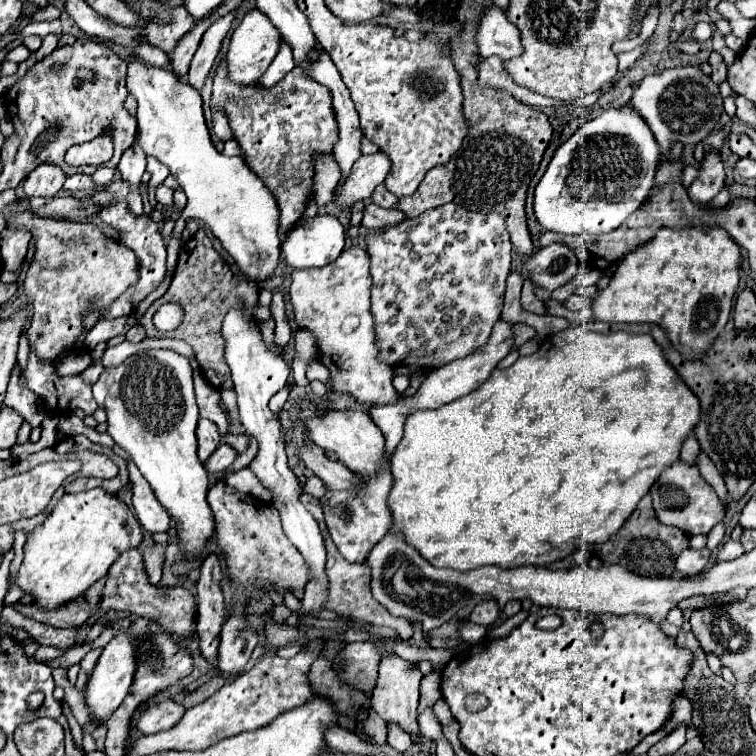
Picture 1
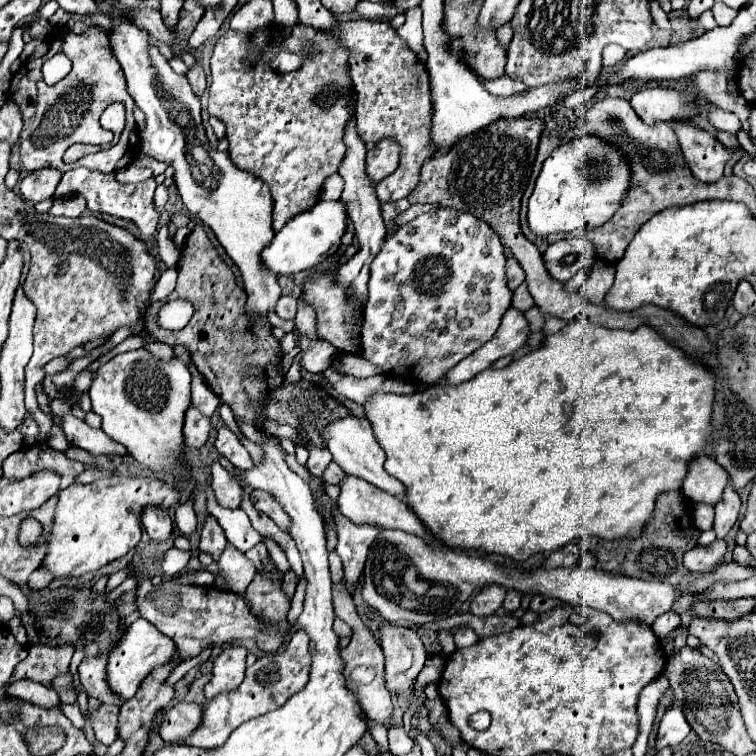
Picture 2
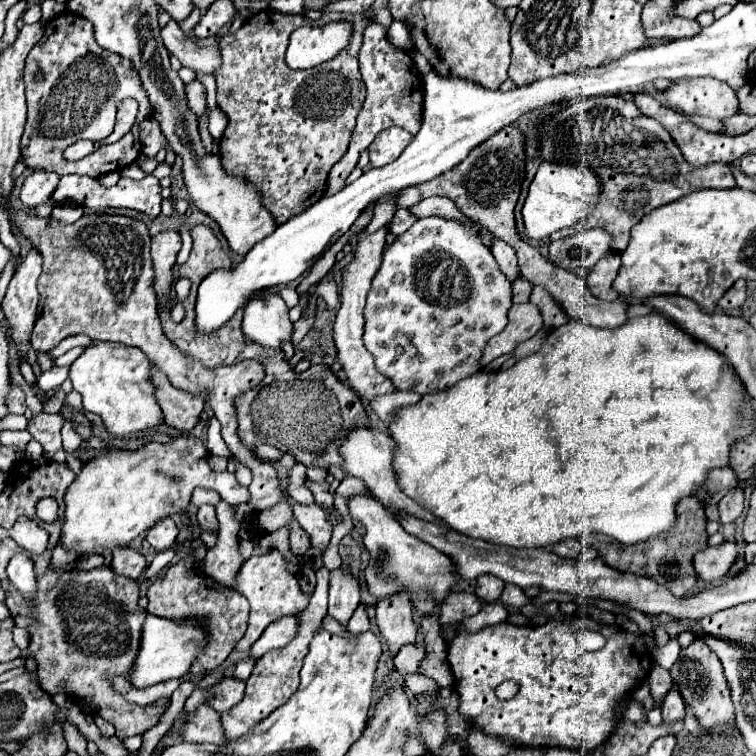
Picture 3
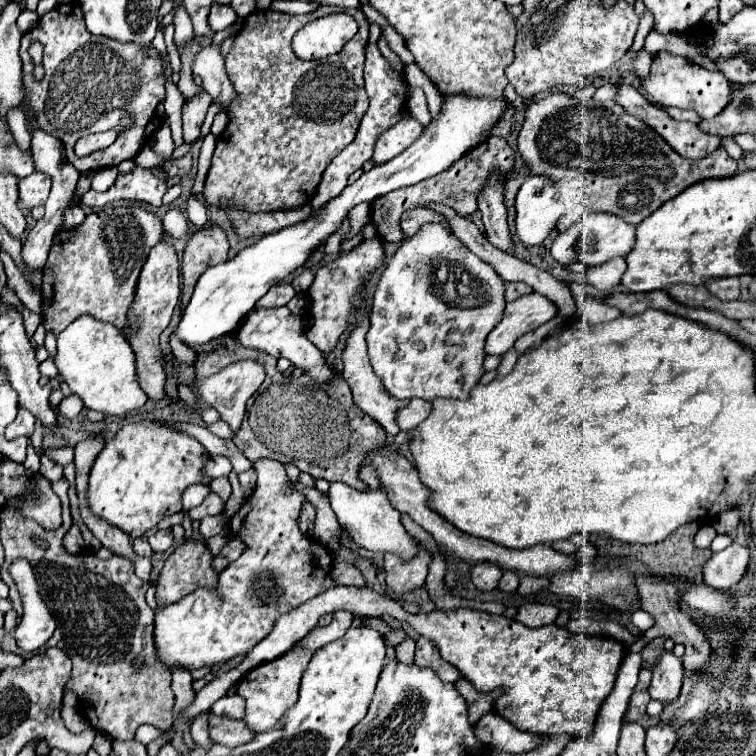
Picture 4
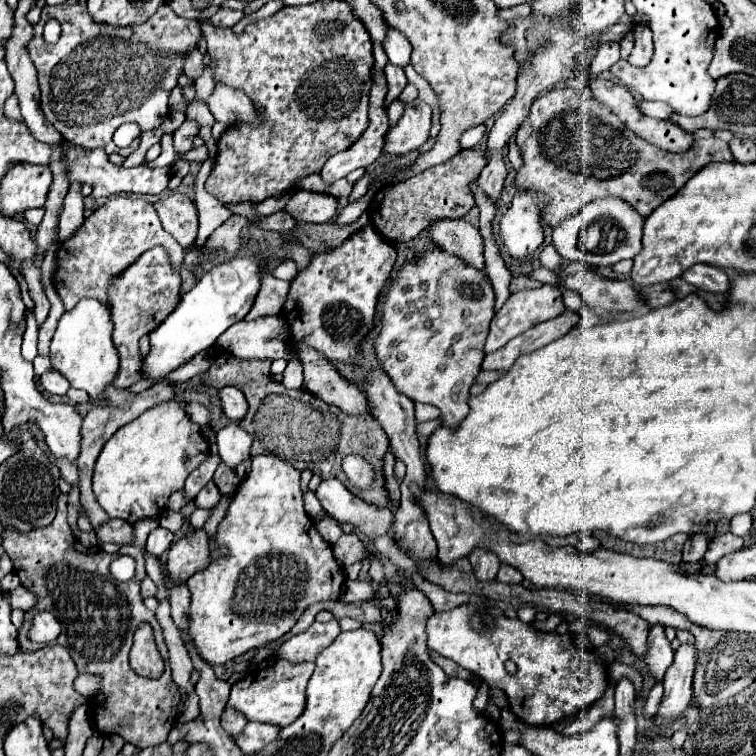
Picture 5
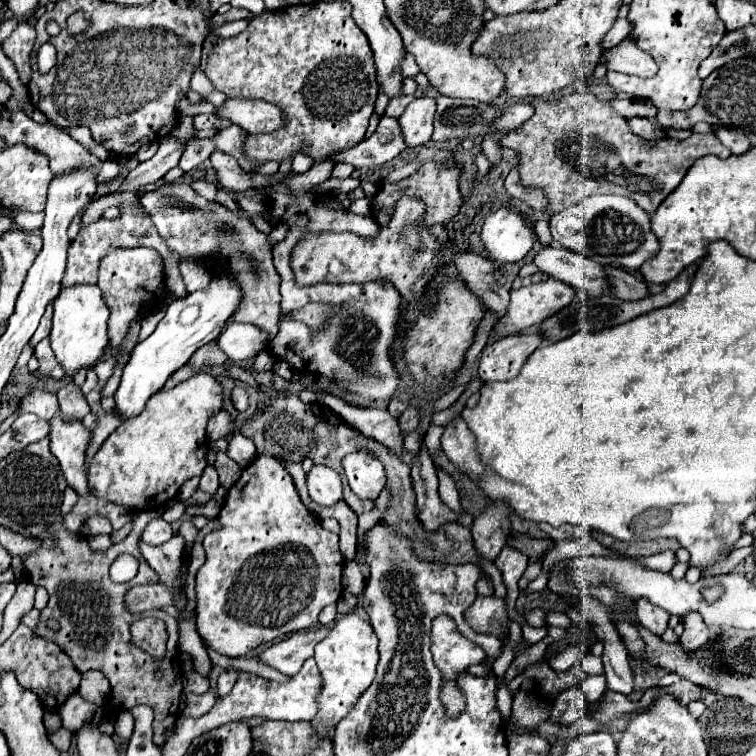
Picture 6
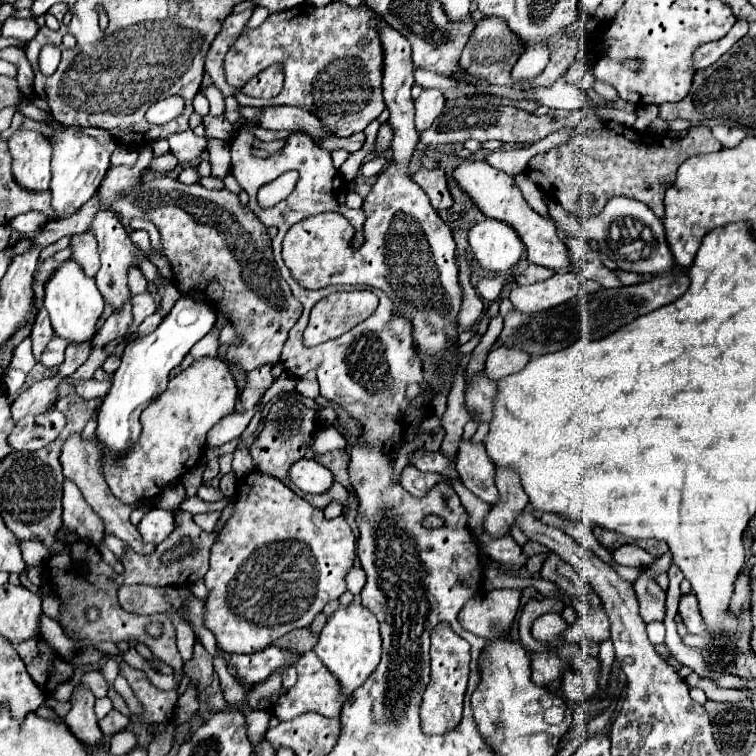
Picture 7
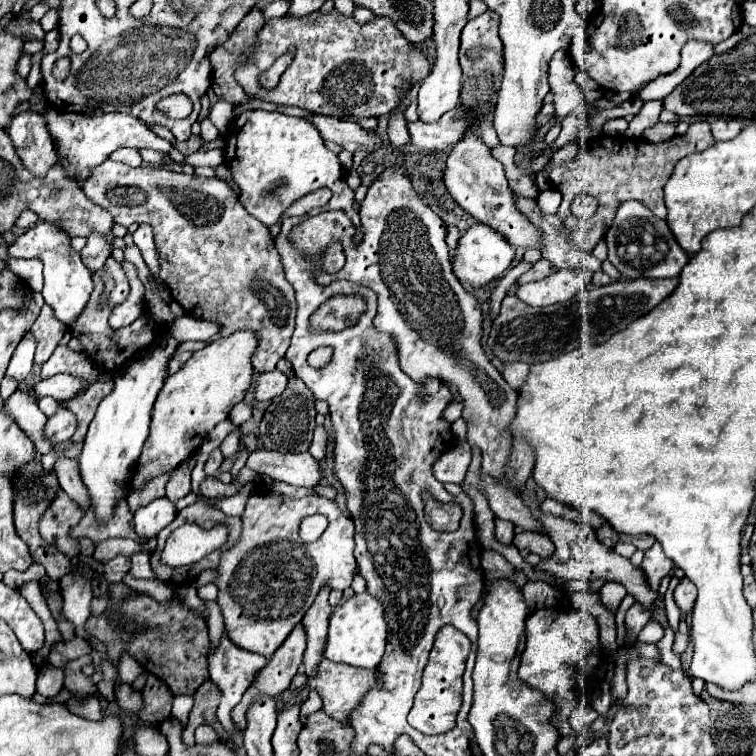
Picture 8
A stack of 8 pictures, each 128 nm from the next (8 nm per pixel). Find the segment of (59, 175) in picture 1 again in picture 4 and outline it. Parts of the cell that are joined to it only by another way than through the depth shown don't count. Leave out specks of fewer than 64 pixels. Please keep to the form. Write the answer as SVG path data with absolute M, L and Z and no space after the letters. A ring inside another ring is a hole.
M34 172L26 178L22 178L18 188L20 188L22 206L34 208L34 206L40 206L46 202L46 198L50 194L50 178L46 174Z

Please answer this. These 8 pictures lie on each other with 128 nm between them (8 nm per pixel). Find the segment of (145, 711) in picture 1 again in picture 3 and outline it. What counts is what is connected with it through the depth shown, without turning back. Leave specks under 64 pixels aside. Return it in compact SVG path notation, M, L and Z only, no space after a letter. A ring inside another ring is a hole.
M200 704L190 716L186 716L180 732L186 742L224 744L220 714L214 712L214 708L208 704Z

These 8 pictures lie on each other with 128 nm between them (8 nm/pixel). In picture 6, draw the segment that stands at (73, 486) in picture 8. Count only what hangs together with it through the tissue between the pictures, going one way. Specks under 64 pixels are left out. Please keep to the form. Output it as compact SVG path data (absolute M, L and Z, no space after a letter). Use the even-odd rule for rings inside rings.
M68 486L63 496L62 516L66 516L72 510L72 506L76 504L76 500L78 500L78 494L72 490L72 487ZM92 516L86 520L86 526L90 530L90 534L112 534L112 524L108 518L102 518L102 516Z

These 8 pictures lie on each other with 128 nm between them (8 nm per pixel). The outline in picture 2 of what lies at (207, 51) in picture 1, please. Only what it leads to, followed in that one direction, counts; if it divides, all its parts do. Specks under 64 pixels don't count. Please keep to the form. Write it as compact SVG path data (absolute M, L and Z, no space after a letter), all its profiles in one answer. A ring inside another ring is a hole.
M196 60L196 64L188 70L186 78L188 78L194 94L196 94L196 96L202 96L202 92L206 90L206 76L204 76L204 68L202 68L200 60Z

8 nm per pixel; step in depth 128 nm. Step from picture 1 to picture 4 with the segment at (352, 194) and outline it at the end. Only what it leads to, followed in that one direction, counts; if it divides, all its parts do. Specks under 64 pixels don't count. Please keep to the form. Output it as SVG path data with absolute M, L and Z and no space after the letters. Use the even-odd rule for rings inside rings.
M406 116L404 120L400 120L398 124L382 132L374 146L374 156L372 156L374 164L384 164L394 156L402 154L422 134L422 128L424 126L418 120L414 120L412 116Z

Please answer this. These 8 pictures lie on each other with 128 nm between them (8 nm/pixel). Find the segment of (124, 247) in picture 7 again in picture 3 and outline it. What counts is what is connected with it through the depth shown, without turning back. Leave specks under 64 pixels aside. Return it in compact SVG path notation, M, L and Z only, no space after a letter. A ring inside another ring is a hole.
M164 230L152 238L152 258L156 270L154 288L160 300L166 298L172 290L172 268L176 264L176 256L180 248L182 248L182 240L176 230ZM152 364L152 376L156 384L156 398L160 402L160 408L164 410L166 424L178 432L192 432L204 408L202 396L174 388L166 380L166 376L162 376L162 372L154 368L154 364Z

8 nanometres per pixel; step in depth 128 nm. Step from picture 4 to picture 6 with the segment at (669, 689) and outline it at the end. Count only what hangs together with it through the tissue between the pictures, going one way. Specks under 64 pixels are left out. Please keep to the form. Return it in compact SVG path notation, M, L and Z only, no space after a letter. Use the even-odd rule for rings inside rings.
M638 600L638 612L636 612L636 618L638 622L648 628L650 632L654 632L656 636L662 636L664 630L668 628L668 618L670 614L658 606L652 606L652 604L646 604L646 600Z

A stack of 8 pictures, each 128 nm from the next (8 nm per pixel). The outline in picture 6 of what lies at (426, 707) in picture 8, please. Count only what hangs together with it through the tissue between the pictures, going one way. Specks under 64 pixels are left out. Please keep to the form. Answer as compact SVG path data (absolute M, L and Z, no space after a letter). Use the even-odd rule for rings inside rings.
M442 614L432 622L432 654L436 666L446 672L448 678L454 678L458 672L468 670L474 664L482 664L486 660L486 652L474 644L472 640L464 638L456 622ZM446 684L442 692L442 700L446 708L450 708L450 712L462 712L462 694L458 692L458 688L454 688L454 684Z

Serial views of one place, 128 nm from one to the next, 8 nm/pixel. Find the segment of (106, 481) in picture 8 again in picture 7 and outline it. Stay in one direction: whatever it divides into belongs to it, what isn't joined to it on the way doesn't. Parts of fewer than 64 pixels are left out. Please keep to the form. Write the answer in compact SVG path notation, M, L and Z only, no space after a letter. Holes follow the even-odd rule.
M182 296L154 332L136 338L126 346L122 354L122 364L112 376L112 388L102 400L102 406L98 410L96 440L102 446L108 446L110 450L126 450L138 440L142 430L140 426L142 410L164 392L170 370L184 360L190 348L198 340L202 340L214 328L214 324L216 324L216 310L210 304L200 302L192 296Z

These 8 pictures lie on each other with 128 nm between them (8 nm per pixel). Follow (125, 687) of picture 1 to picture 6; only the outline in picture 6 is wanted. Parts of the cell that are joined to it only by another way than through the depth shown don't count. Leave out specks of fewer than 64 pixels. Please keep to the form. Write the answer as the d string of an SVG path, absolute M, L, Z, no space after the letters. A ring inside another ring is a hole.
M268 454L256 456L230 488L218 514L218 528L204 538L204 550L206 562L196 574L196 630L202 642L222 656L246 656L264 642L318 626L320 610L342 594L344 556L338 548L338 534L322 528L302 504L288 470Z

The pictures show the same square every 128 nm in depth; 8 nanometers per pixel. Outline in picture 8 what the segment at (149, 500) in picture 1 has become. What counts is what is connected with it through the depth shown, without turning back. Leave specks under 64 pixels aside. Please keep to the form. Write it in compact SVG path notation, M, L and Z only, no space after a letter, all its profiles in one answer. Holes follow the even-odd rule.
M158 498L146 508L138 508L134 514L134 530L142 538L142 544L156 538L176 518L176 508L168 498ZM134 552L130 560L132 560L130 574L140 578L154 578L154 572L150 572L150 564L148 564L148 552Z

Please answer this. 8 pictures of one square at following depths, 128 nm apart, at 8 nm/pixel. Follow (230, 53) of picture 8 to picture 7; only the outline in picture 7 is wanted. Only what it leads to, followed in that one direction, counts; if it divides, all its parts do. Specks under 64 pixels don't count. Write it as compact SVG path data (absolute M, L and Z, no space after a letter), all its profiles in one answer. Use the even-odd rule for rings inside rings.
M244 10L240 14L230 14L224 18L220 32L216 34L208 54L206 54L206 72L212 76L212 82L220 88L220 92L224 96L234 96L234 88L230 88L222 76L222 60L230 48L230 44L234 44L236 36L240 36L240 32L244 30L248 18L250 18L252 10Z

